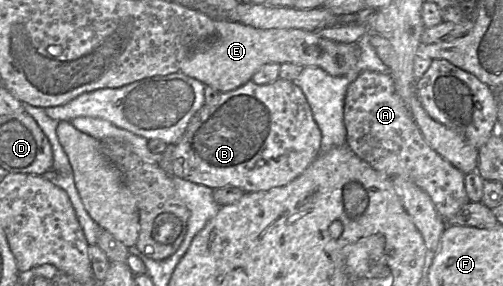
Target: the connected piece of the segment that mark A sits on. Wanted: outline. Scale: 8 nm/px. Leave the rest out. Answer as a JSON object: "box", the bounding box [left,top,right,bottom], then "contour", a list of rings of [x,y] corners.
{"box":[344,71,470,221],"contour":[[[363,71],[349,84],[344,99],[344,127],[346,145],[360,159],[388,178],[401,176],[421,188],[429,195],[436,210],[445,221],[470,202],[465,189],[465,175],[430,148],[409,108],[396,93],[394,82],[389,73]]]}

